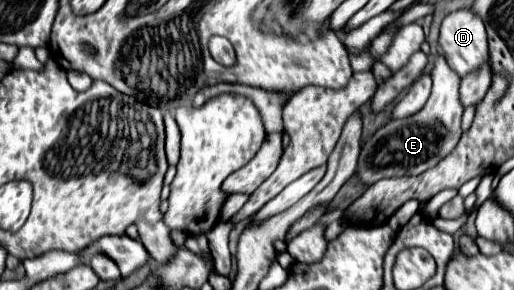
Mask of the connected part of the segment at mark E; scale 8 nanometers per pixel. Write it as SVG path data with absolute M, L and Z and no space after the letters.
M442 52L434 60L432 80L434 80L432 94L420 112L384 124L362 144L356 176L362 178L364 184L374 184L382 178L398 178L404 174L418 176L420 172L434 168L442 158L446 158L456 148L462 136L462 112L464 112L458 90L460 76L448 66Z

